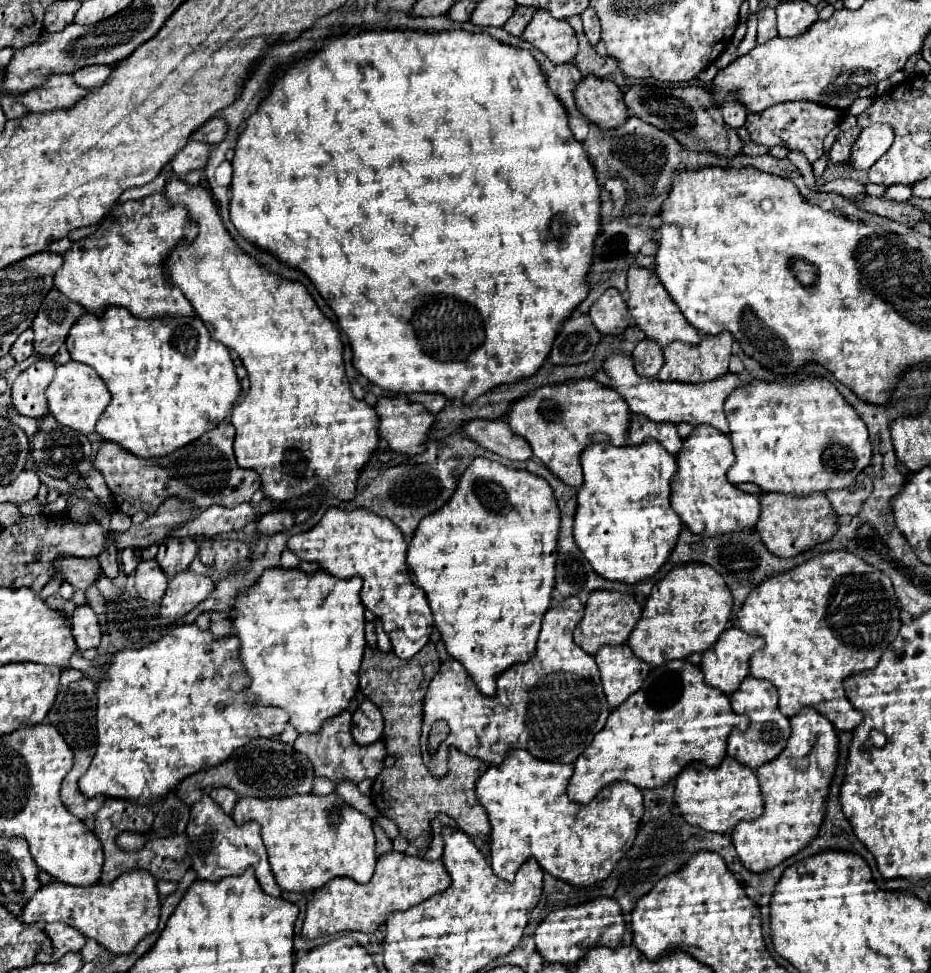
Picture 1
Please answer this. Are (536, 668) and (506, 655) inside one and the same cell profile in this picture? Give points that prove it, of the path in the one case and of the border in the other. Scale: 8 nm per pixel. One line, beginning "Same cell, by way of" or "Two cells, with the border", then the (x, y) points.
Two cells, with the border (496, 694), (497, 679), (500, 674), (503, 674), (507, 669), (516, 664), (526, 663), (532, 659), (532, 656), (535, 656), (537, 641), (542, 628)

